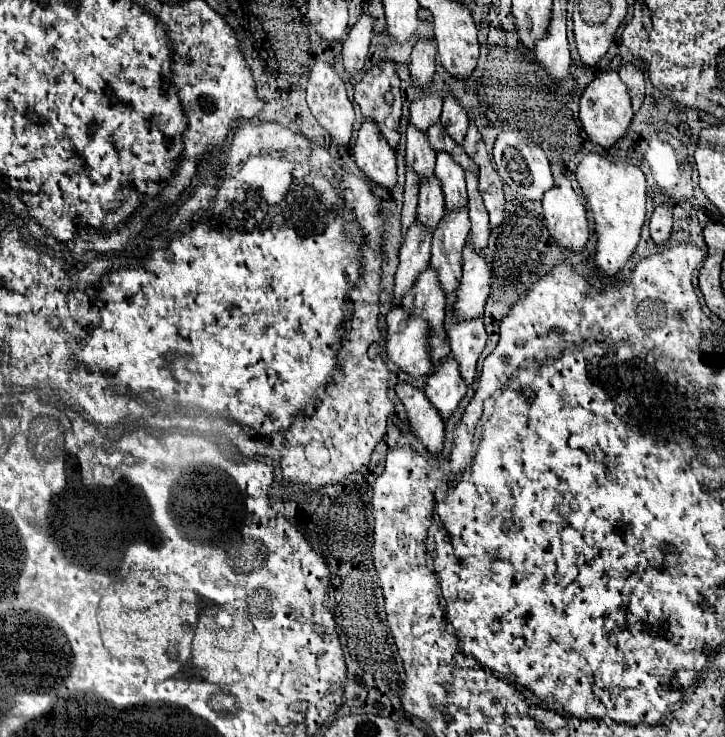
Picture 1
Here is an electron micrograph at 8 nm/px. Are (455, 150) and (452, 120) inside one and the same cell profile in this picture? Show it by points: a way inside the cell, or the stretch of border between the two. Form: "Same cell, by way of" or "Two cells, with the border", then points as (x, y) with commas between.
Two cells, with the border (439, 122), (444, 126), (444, 131), (456, 143), (462, 144)

